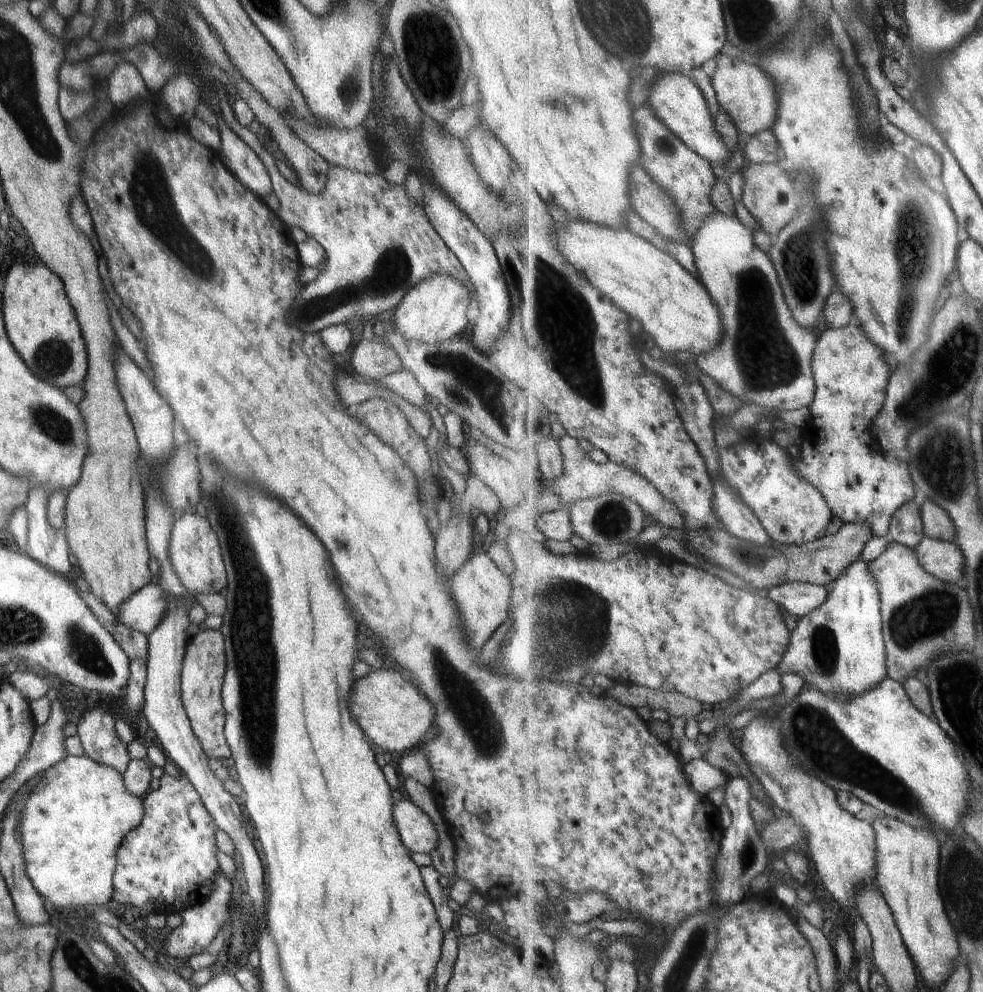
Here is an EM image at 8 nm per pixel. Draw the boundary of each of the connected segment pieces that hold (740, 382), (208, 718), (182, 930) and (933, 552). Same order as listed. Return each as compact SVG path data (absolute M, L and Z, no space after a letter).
M719 210L716 215L704 221L692 247L701 278L713 299L721 306L721 316L725 318L726 326L726 344L722 342L722 348L697 358L703 372L744 402L744 405L764 404L782 411L811 408L818 390L812 360L817 350L819 333L804 328L796 320L773 257L757 245L754 230L738 214L736 217L726 216L726 213Z
M200 627L191 634L181 670L181 699L192 730L198 737L206 756L229 763L232 756L225 737L225 708L221 690L227 671L225 642L220 631Z
M219 870L216 873L209 896L205 896L202 902L194 906L180 910L179 913L180 916L182 916L183 922L173 931L173 935L166 938L164 954L188 964L188 959L191 956L204 953L204 950L208 948L210 942L212 942L216 934L218 934L218 930L222 928L222 924L228 920L228 904L230 904L230 898L232 898L232 883L229 878Z
M926 536L916 549L928 572L951 583L963 584L966 557L958 542L933 539Z

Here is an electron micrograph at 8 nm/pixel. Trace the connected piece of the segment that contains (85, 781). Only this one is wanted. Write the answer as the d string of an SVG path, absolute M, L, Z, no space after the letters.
M66 755L53 767L38 775L39 784L28 793L21 818L21 839L25 869L34 888L60 908L108 904L113 898L113 876L117 848L124 836L138 828L144 816L142 798L128 792L122 775L114 768L84 756Z

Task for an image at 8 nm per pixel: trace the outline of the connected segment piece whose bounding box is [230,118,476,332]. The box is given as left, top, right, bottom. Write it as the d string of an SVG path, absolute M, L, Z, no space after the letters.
M232 118L232 126L230 128L246 143L248 146L252 147L252 150L259 156L259 159L263 162L266 167L268 174L271 178L272 188L280 207L276 214L280 217L280 220L286 224L286 226L298 226L300 230L304 230L307 236L318 241L318 244L322 245L322 248L326 253L326 260L322 267L320 268L320 274L316 279L302 286L301 291L297 294L297 298L294 299L294 304L292 304L292 310L288 314L288 320L292 324L296 324L298 328L302 328L302 332L320 332L330 325L341 325L341 324L351 324L353 325L358 320L362 320L367 317L373 320L378 314L384 314L384 312L392 312L393 308L399 306L400 301L404 298L404 295L418 283L423 280L429 279L432 275L448 275L454 277L459 281L459 283L472 295L472 298L476 299L475 296L475 286L472 284L468 273L464 270L462 263L458 260L458 257L446 246L446 243L438 236L438 233L428 220L424 209L418 206L415 201L413 201L405 191L404 187L391 185L381 174L378 175L365 175L356 171L346 170L337 166L329 165L327 172L327 181L324 188L317 193L309 193L304 190L304 188L296 188L294 184L290 184L280 172L278 172L278 167L276 167L275 159L266 149L262 146L262 143L258 141L256 133L252 133L248 127L242 126L240 123L236 122Z

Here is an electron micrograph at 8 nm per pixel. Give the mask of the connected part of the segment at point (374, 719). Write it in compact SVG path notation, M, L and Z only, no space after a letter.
M386 668L376 669L366 678L356 680L350 714L360 724L366 738L388 750L394 758L420 748L435 721L433 704L410 681Z

